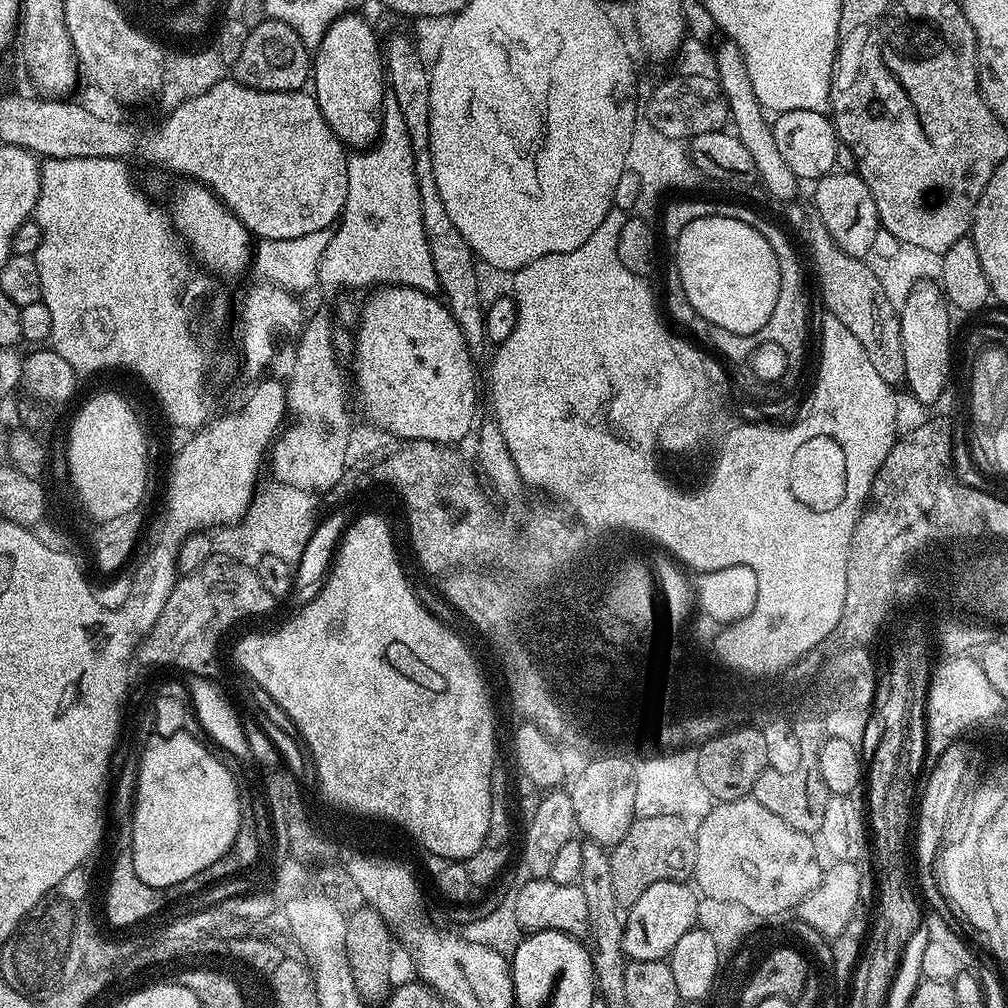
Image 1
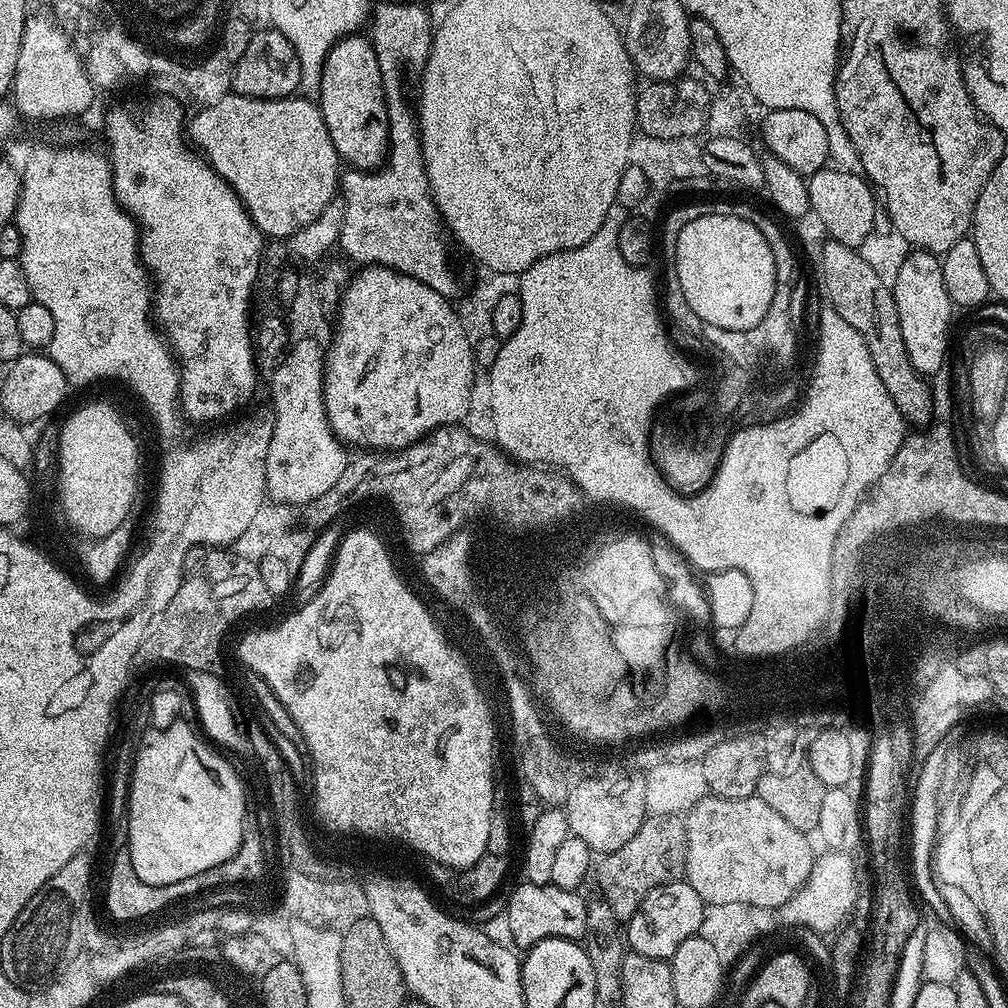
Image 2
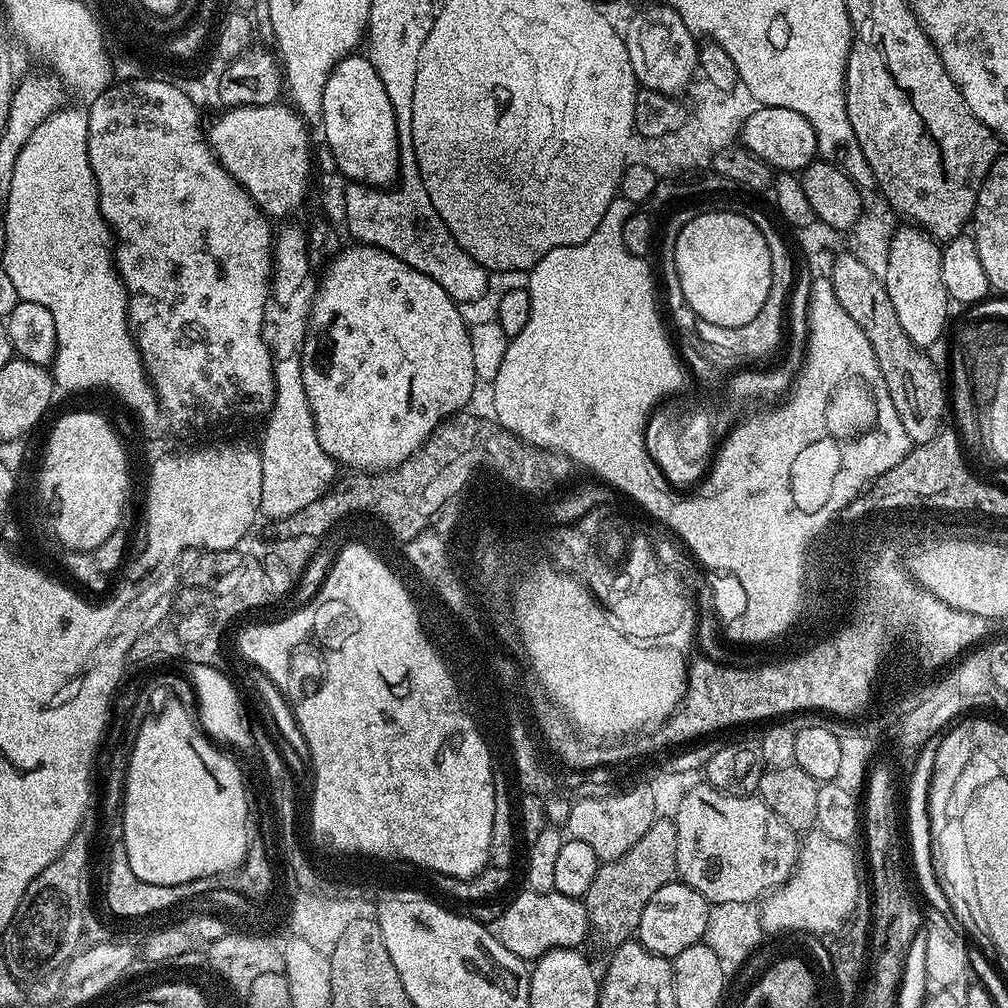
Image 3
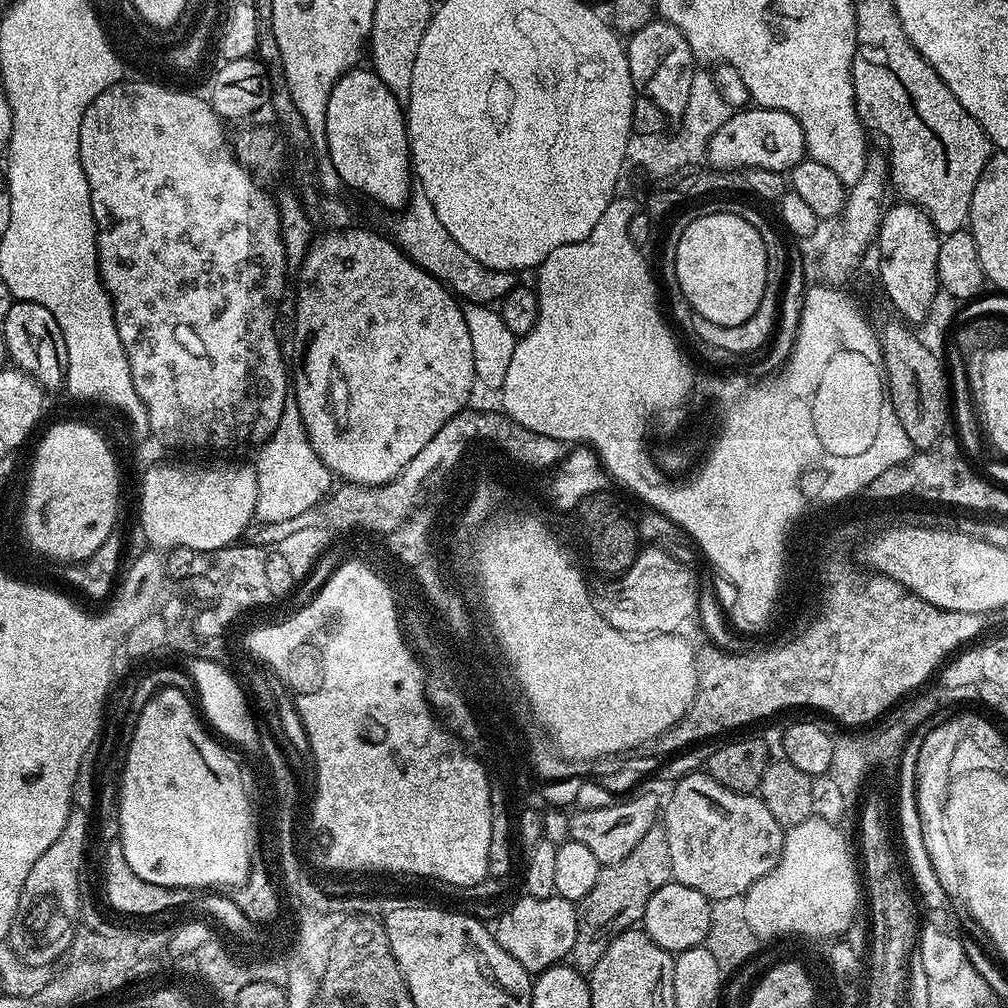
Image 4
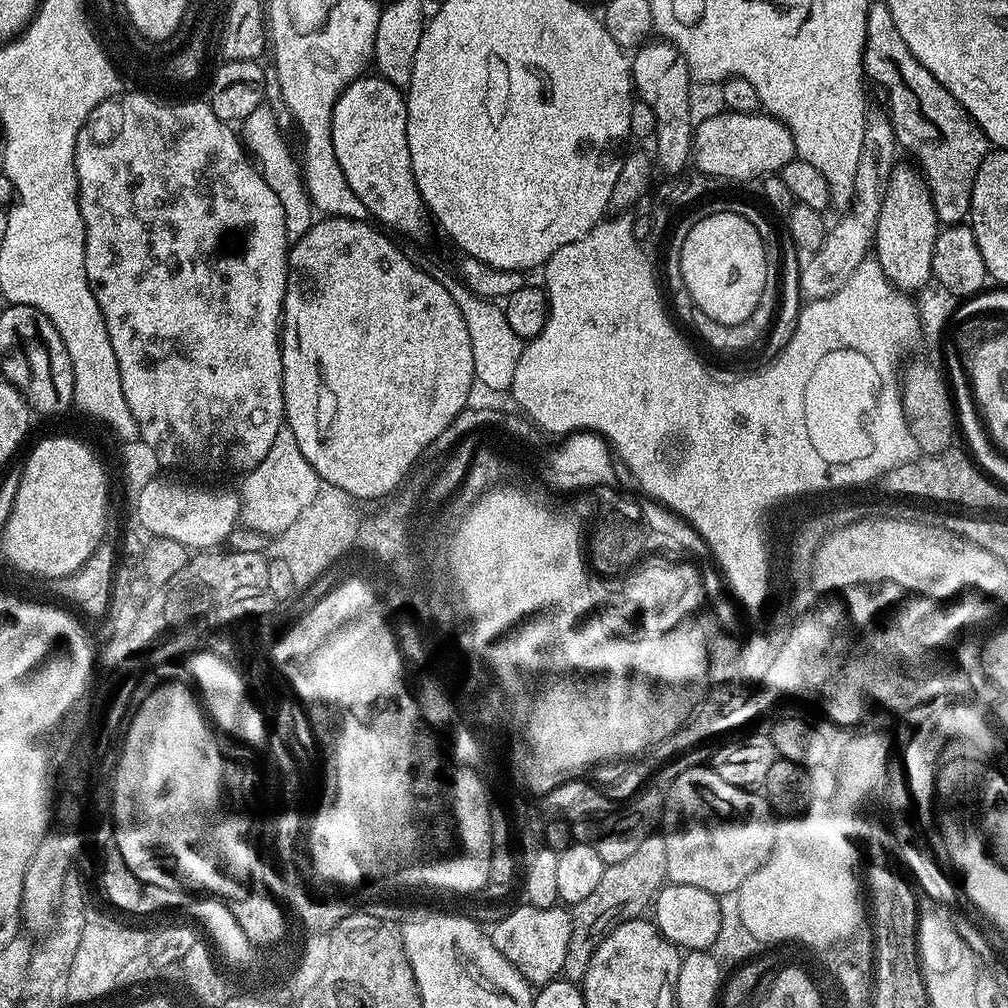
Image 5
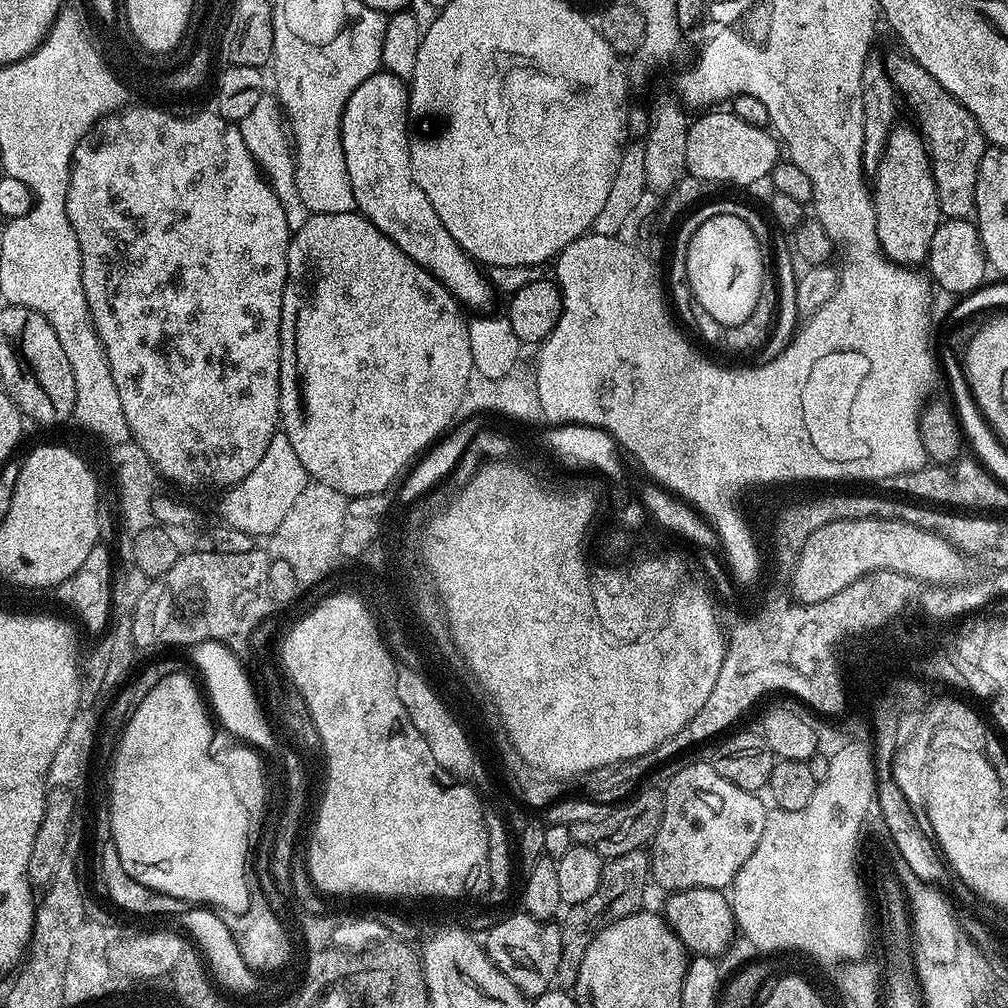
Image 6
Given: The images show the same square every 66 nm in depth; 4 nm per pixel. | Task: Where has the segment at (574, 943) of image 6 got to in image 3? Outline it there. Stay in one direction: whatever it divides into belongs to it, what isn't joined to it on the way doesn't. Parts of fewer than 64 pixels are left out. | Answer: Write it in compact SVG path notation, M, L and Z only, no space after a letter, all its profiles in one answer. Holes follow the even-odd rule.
M657 818L650 830L646 830L646 834L642 834L642 838L638 838L626 854L622 854L622 858L601 863L598 874L594 874L594 882L590 882L590 890L582 897L594 940L596 936L598 943L614 950L624 941L633 939L642 910L646 910L646 902L650 902L662 886L677 879L677 866L678 834L675 819L672 818Z

